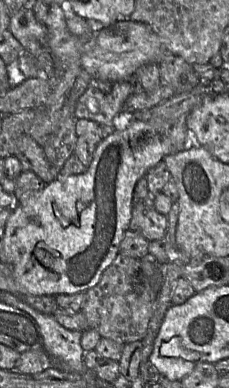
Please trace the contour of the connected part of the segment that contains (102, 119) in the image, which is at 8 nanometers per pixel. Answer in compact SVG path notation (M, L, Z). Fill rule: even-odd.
M133 81L112 83L109 93L91 84L80 96L75 107L77 119L92 120L99 125L113 125L113 119L122 112L126 99L134 93Z

